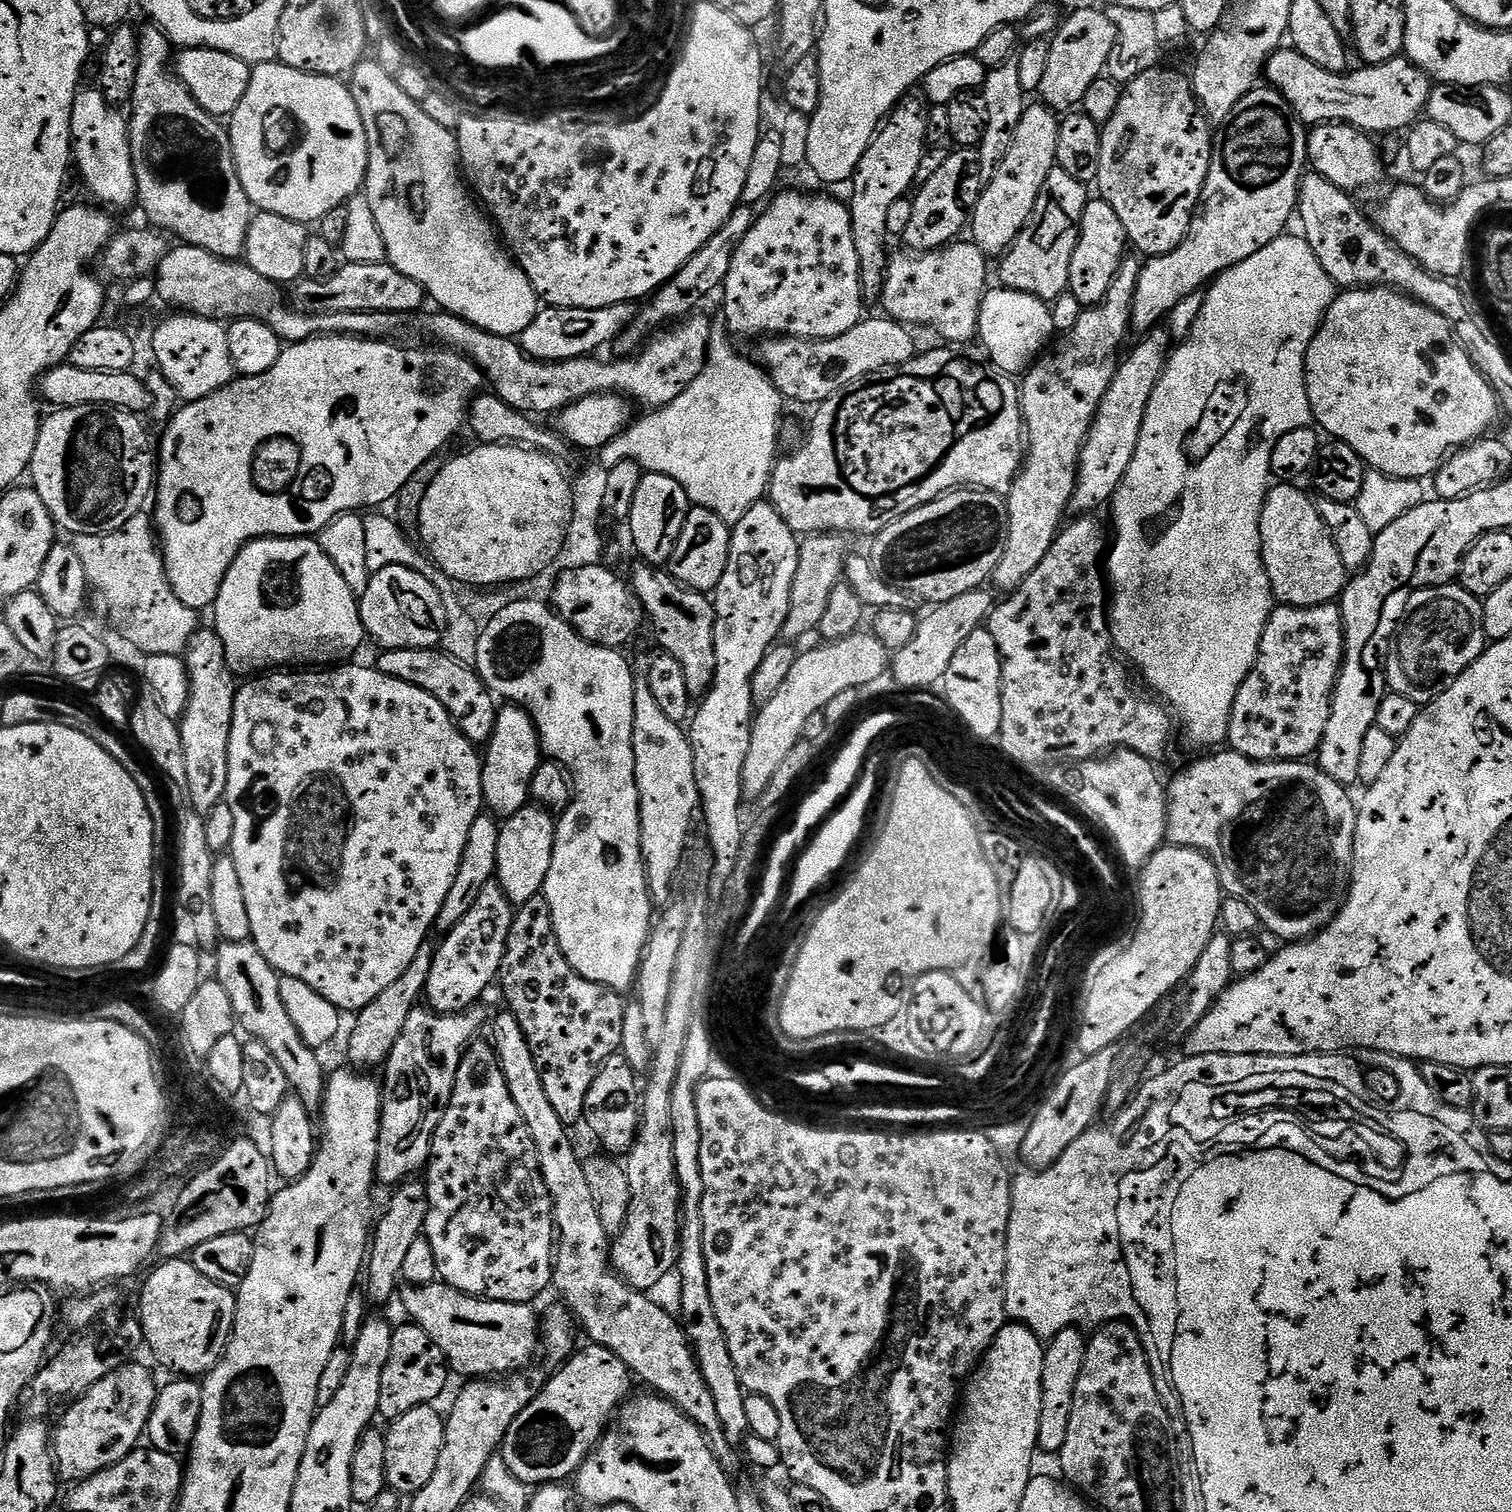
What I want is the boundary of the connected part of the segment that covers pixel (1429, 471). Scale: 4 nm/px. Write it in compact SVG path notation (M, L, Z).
M1357 287L1341 291L1332 301L1324 314L1324 321L1316 331L1316 337L1310 342L1310 350L1304 359L1304 377L1308 380L1308 397L1312 407L1313 421L1321 429L1325 428L1333 440L1346 442L1363 458L1365 465L1373 472L1381 472L1395 479L1412 479L1423 481L1424 476L1431 477L1440 468L1441 462L1449 452L1456 451L1464 444L1473 444L1475 440L1487 437L1496 420L1501 415L1501 407L1496 399L1494 390L1489 386L1487 379L1475 368L1467 350L1457 340L1453 326L1448 320L1435 310L1421 304L1419 300L1396 291L1390 287Z

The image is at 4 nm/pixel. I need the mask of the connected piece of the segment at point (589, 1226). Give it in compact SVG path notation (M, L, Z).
M501 1011L501 1016L491 1017L492 1036L490 1043L502 1066L510 1098L530 1130L530 1138L538 1154L538 1166L546 1182L546 1190L552 1199L552 1223L556 1226L554 1259L552 1262L552 1284L560 1291L563 1307L572 1313L575 1323L584 1327L587 1339L610 1350L628 1367L637 1381L649 1384L653 1393L676 1405L680 1411L701 1428L725 1472L735 1474L740 1468L742 1456L726 1438L718 1410L714 1406L714 1394L706 1386L700 1368L696 1365L696 1354L677 1317L672 1316L660 1304L651 1300L639 1288L631 1288L612 1267L612 1240L598 1218L598 1206L594 1194L590 1194L590 1182L586 1182L586 1170L582 1156L576 1153L568 1137L569 1125L558 1118L558 1114L546 1099L542 1087L542 1074L530 1054L526 1034L518 1026L518 1018L510 1011Z

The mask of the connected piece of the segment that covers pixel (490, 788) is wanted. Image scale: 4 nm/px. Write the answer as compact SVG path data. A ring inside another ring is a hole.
M504 706L497 711L494 730L482 752L482 794L484 808L497 818L518 814L529 807L532 791L530 782L542 759L540 735L527 712L515 706Z

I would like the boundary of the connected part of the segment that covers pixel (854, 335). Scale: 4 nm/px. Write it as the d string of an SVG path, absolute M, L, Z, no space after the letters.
M891 318L861 319L846 334L829 340L803 340L797 336L764 338L756 348L755 359L766 369L772 383L785 401L819 406L838 394L850 382L883 368L904 364L917 355L918 347L912 341L907 327Z

